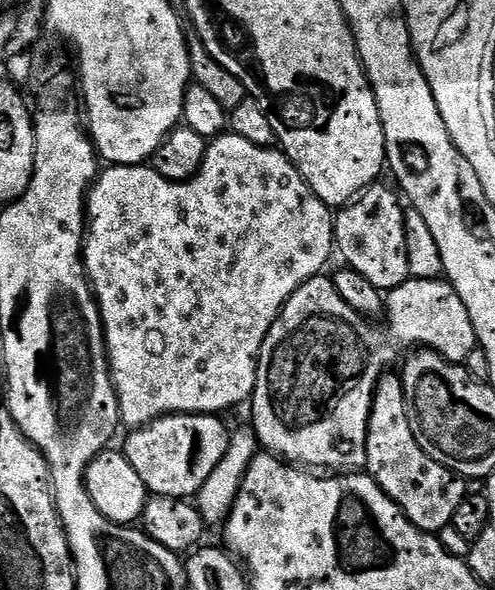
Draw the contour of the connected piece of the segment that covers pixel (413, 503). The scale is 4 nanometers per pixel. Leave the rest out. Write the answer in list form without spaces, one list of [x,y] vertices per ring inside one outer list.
[[[399,374],[391,375],[376,384],[372,398],[366,437],[366,471],[419,531],[438,533],[451,524],[454,509],[462,505],[465,480],[450,469],[438,465],[438,461],[430,458],[418,445],[418,441],[412,436],[404,408],[403,378]]]

